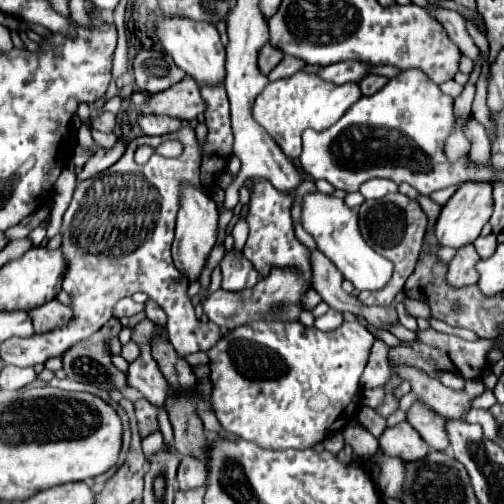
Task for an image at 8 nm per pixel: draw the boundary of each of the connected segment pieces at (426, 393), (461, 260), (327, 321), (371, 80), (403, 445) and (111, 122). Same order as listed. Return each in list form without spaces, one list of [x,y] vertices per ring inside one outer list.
[[[399,366],[397,370],[411,384],[411,392],[401,398],[403,412],[409,412],[409,408],[415,402],[421,402],[443,418],[461,418],[463,412],[469,410],[471,398],[479,396],[485,390],[481,380],[467,382],[463,390],[451,390],[441,382],[423,374],[421,370],[413,370],[409,366]]]
[[[469,244],[461,250],[457,250],[457,256],[451,260],[449,270],[447,270],[447,282],[449,286],[461,288],[461,286],[471,286],[477,282],[477,272],[475,272],[475,264],[479,260],[479,254],[475,252],[475,248]]]
[[[329,310],[327,314],[323,314],[323,316],[319,316],[317,320],[315,320],[315,326],[319,328],[319,330],[335,330],[339,324],[343,322],[343,318],[341,318],[341,312],[335,312],[335,310]]]
[[[365,76],[361,82],[359,82],[359,88],[361,88],[361,92],[363,92],[363,96],[371,96],[371,94],[375,94],[377,90],[381,90],[383,86],[387,84],[387,78],[383,78],[383,76]]]
[[[401,422],[393,428],[387,428],[379,438],[379,448],[383,454],[397,456],[405,462],[417,462],[425,458],[425,454],[429,454],[427,442],[421,440],[417,430],[413,430],[409,422]]]
[[[101,114],[97,116],[97,120],[93,120],[93,128],[99,130],[99,132],[105,132],[109,134],[115,126],[115,114]]]

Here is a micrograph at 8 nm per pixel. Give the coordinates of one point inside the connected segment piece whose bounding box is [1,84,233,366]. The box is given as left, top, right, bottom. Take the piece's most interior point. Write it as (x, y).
(117, 232)

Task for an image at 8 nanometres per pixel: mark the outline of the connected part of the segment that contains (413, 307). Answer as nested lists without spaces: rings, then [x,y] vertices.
[[[405,300],[405,304],[407,304],[407,312],[411,314],[411,316],[421,316],[421,318],[429,318],[429,306],[425,306],[425,302],[421,302],[421,300]]]

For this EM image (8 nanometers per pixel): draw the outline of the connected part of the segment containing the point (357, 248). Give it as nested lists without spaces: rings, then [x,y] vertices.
[[[321,192],[307,194],[303,198],[301,224],[315,238],[317,248],[337,266],[337,270],[341,270],[343,278],[349,280],[357,292],[363,292],[363,290],[377,292],[377,290],[385,288],[385,284],[393,276],[393,262],[379,256],[373,248],[369,248],[365,244],[365,240],[361,238],[361,232],[359,232],[357,212],[347,208],[341,198],[327,196]]]

